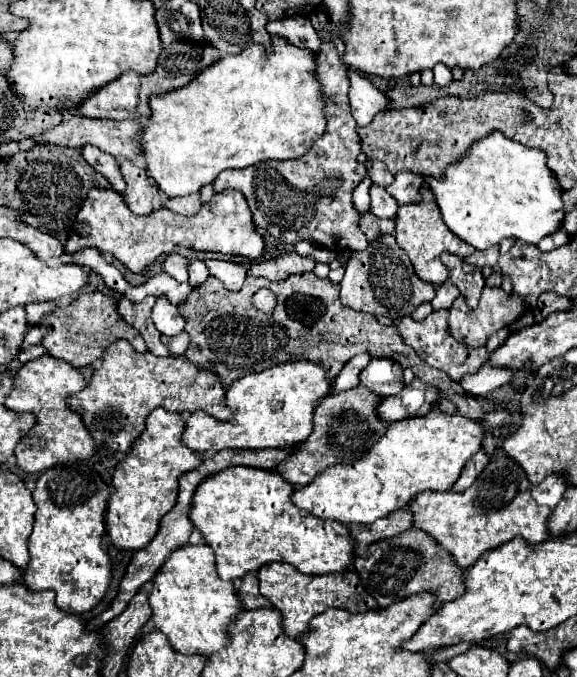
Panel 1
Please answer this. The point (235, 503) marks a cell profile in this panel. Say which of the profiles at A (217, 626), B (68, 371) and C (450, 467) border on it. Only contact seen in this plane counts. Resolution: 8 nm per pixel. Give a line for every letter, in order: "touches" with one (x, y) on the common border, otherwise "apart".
A: touches (215, 565)
B: apart
C: touches (312, 514)

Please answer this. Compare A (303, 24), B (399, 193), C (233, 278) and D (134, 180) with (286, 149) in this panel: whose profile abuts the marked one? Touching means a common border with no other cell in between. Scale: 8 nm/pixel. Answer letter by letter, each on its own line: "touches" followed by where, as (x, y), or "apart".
A: touches (292, 43)
B: apart
C: apart
D: touches (148, 178)

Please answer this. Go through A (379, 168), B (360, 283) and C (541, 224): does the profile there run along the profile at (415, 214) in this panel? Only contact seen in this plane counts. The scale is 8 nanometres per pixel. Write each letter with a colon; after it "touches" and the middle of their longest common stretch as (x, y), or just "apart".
A: apart
B: touches (411, 263)
C: touches (444, 221)

